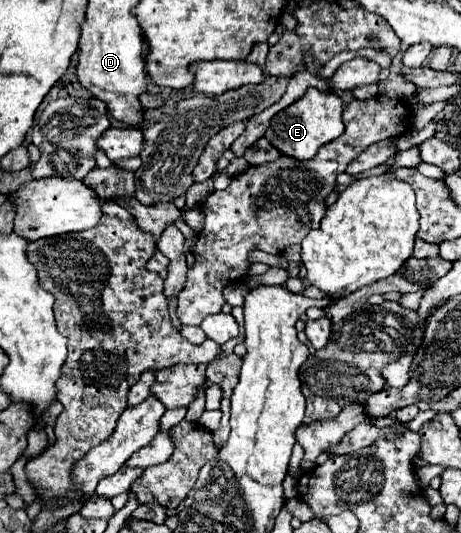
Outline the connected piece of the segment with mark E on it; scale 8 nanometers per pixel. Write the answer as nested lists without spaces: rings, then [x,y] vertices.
[[[308,89],[302,99],[298,99],[296,103],[292,103],[290,107],[272,117],[264,137],[272,143],[272,147],[280,151],[280,155],[294,157],[298,161],[308,161],[318,153],[322,145],[338,139],[344,133],[342,109],[344,103],[336,93],[322,93],[318,89]]]

